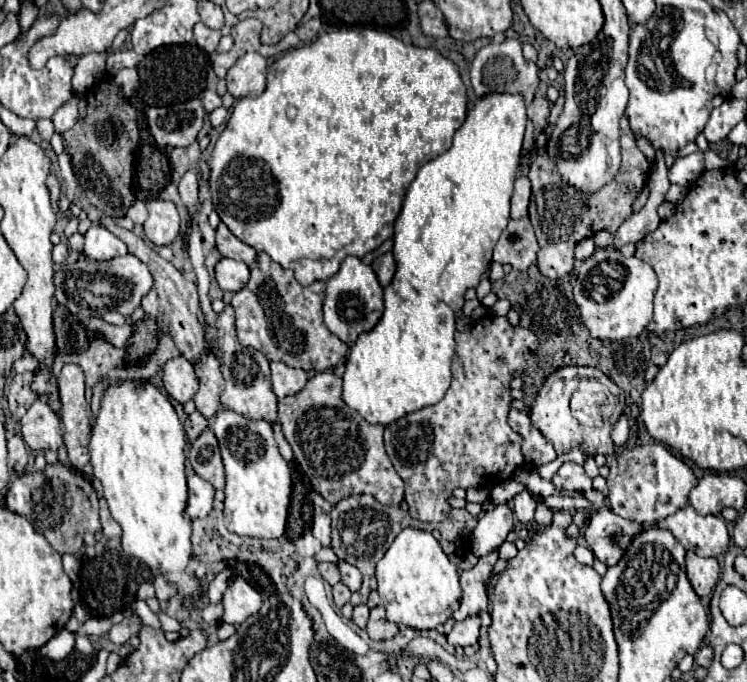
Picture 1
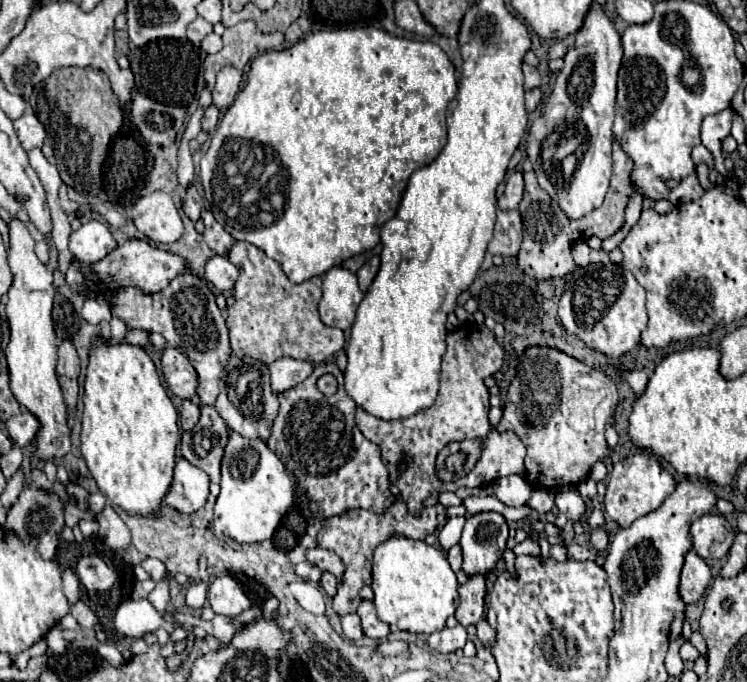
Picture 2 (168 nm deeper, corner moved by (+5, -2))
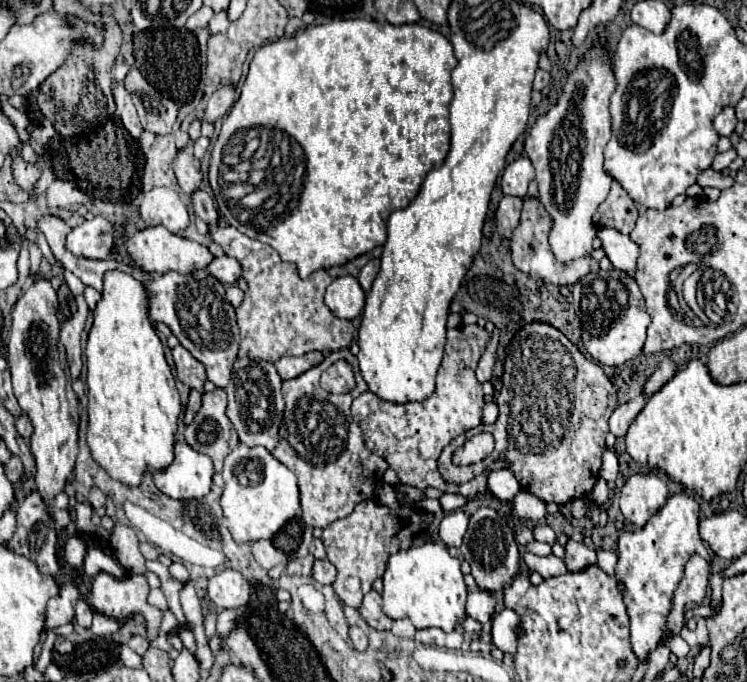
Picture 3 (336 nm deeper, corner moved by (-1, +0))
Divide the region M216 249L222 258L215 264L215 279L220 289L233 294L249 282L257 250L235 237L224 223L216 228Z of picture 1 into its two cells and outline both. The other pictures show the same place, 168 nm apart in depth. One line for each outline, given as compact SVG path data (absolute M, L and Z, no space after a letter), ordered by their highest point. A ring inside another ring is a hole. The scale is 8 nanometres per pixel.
M222 222L216 228L215 247L222 257L238 259L238 261L243 261L249 267L253 266L257 255L256 249L235 237Z
M222 257L215 264L215 279L220 289L229 291L233 294L241 291L249 282L250 267L243 261Z

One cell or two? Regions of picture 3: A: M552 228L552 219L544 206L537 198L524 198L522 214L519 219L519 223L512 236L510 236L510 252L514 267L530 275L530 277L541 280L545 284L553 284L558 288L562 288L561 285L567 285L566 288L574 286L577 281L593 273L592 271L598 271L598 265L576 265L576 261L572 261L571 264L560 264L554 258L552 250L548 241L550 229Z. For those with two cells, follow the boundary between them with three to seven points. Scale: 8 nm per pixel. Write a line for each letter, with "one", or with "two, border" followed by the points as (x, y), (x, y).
A: one

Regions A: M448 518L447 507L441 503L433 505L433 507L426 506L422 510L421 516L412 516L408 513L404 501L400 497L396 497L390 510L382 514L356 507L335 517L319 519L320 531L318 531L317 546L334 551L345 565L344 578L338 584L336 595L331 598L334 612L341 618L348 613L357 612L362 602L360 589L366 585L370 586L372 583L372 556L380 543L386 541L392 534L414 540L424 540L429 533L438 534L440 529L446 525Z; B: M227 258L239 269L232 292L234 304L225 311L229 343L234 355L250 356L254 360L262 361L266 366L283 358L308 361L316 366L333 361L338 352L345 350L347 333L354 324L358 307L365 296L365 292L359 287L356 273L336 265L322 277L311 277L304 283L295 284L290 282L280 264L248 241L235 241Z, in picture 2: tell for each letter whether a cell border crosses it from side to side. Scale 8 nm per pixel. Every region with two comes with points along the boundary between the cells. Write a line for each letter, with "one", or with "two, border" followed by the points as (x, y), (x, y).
A: one
B: two, border (322, 277), (321, 296), (317, 307), (318, 316), (326, 325), (339, 328), (346, 333)

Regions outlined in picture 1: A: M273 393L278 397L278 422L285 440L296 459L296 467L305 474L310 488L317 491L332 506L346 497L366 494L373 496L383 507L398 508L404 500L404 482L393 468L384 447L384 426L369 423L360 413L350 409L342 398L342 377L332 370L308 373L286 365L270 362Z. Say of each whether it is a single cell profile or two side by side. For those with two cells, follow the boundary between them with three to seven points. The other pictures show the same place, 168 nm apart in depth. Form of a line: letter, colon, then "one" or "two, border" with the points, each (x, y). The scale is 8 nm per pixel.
A: two, border (311, 375), (297, 392), (278, 398)

